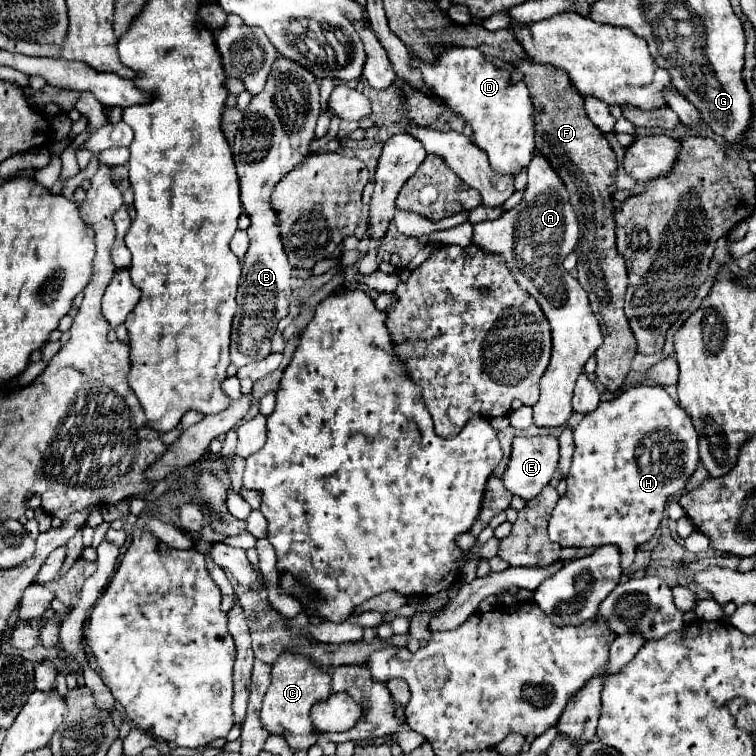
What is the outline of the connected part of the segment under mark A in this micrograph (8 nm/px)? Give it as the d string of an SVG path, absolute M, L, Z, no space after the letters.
M538 151L528 163L528 183L522 201L502 213L494 221L482 221L474 225L474 243L492 253L500 253L520 289L536 297L544 317L552 331L552 357L550 365L540 379L540 399L532 407L534 423L538 427L560 427L572 415L572 391L574 383L590 355L602 343L600 323L590 309L588 295L582 285L562 267L566 255L570 255L578 243L578 221L572 213L568 189L562 185L558 173L552 169L550 161Z

